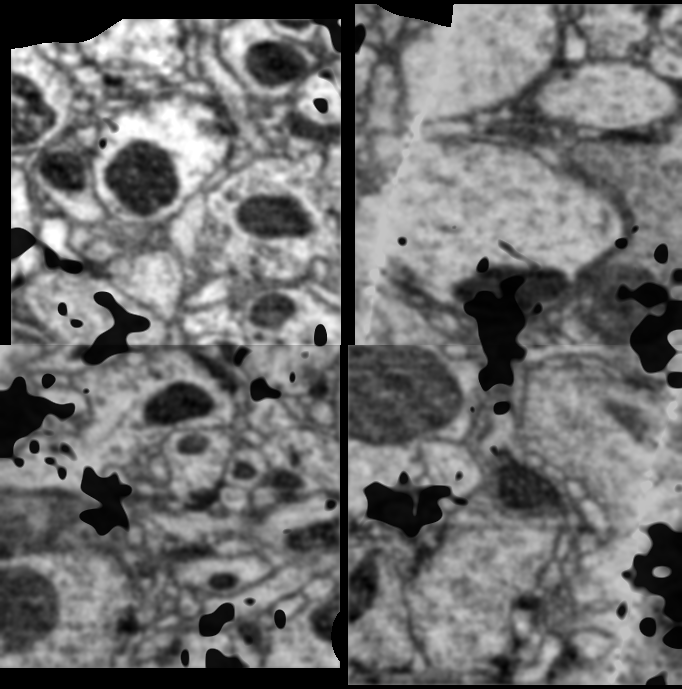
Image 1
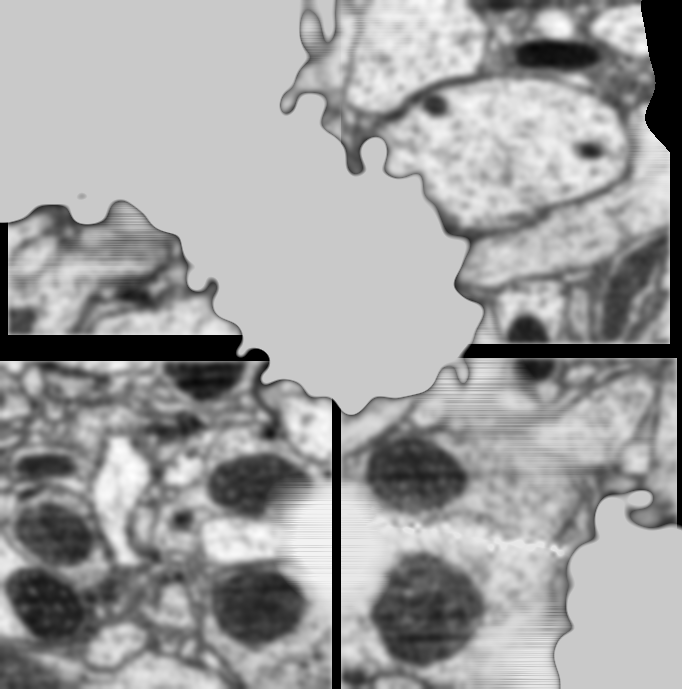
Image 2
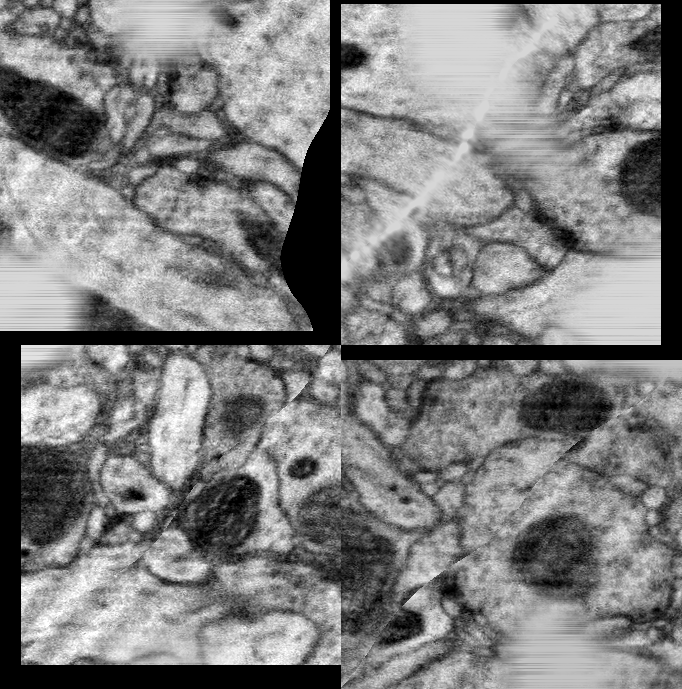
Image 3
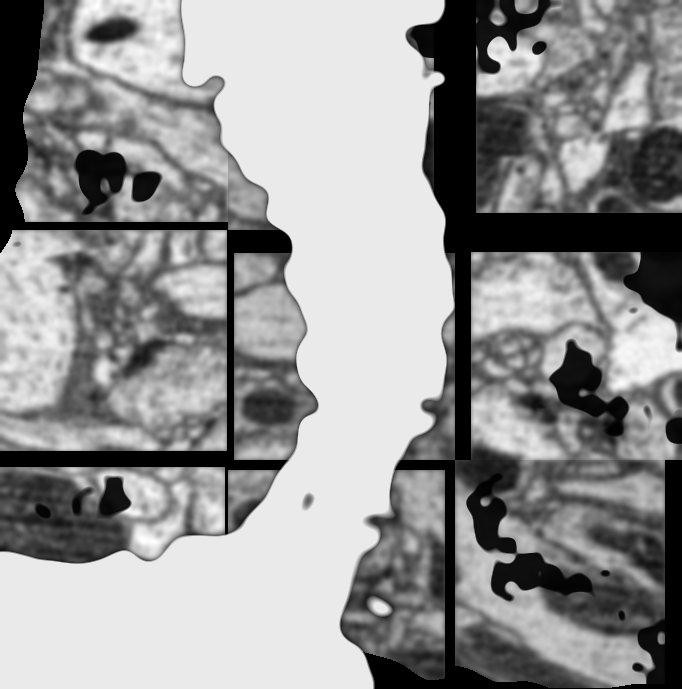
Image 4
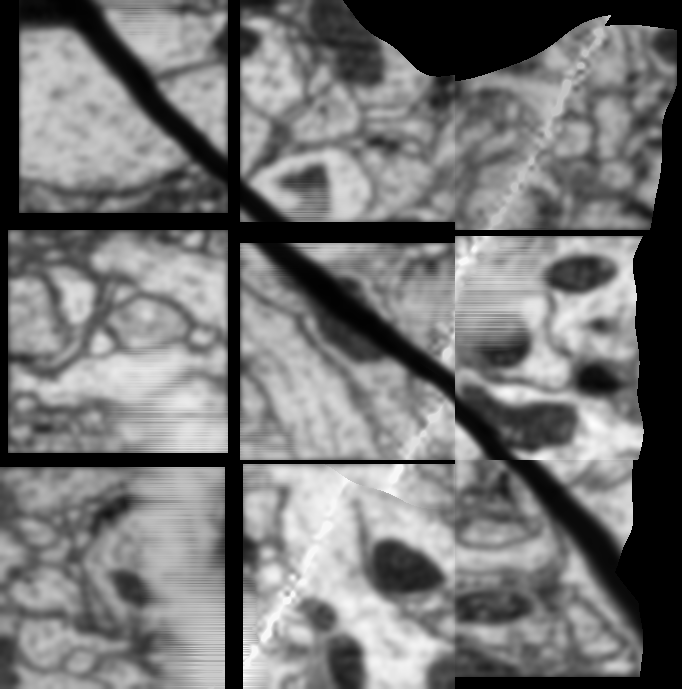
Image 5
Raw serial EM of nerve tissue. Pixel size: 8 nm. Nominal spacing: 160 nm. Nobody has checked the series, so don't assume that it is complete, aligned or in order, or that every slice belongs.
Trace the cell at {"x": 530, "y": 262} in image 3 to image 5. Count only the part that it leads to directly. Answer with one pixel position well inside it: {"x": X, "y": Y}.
{"x": 140, "y": 323}

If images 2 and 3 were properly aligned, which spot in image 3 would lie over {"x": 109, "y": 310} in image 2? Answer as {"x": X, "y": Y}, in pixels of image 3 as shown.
{"x": 199, "y": 254}

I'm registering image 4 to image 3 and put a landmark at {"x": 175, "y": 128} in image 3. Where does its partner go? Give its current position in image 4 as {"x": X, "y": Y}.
{"x": 589, "y": 469}

